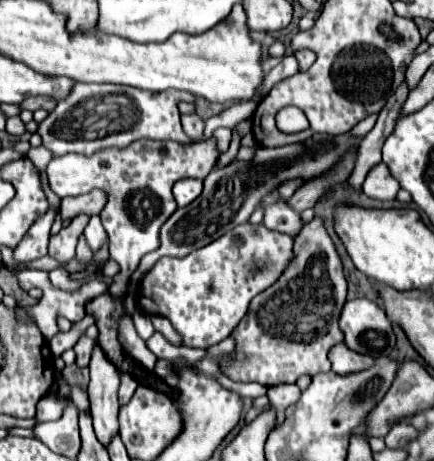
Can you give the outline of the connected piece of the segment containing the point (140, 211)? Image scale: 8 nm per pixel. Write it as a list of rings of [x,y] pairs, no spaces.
[[[213,138],[183,146],[177,142],[159,140],[135,140],[127,148],[101,148],[95,156],[67,154],[53,158],[47,166],[47,178],[51,190],[59,196],[79,196],[95,188],[107,194],[107,204],[101,212],[101,222],[111,238],[109,254],[119,262],[121,272],[115,276],[115,284],[109,288],[111,294],[123,296],[125,284],[137,270],[141,258],[159,248],[159,228],[177,210],[171,188],[181,178],[205,178],[217,160],[219,152]]]

